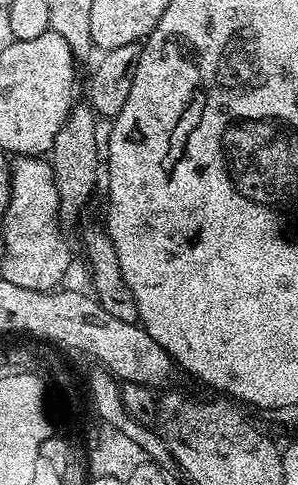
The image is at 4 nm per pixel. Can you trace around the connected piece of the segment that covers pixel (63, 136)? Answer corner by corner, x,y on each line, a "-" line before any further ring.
88,103
74,104
69,118
59,127
51,150
51,164
55,175
55,187
59,191
60,216
77,217
85,209
93,188
97,185
97,160
99,154
95,145
95,125
98,116

